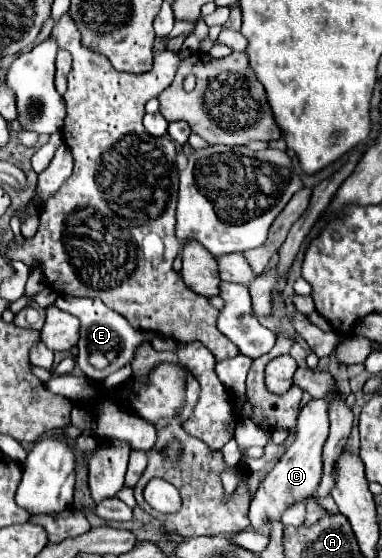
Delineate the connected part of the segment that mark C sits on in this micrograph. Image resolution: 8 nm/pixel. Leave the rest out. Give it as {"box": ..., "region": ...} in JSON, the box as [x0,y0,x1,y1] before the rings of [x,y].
{"box":[249,400,329,526],"region":[[[309,400],[297,418],[295,442],[285,450],[281,460],[275,464],[271,474],[261,482],[249,506],[249,520],[253,526],[267,526],[269,518],[279,520],[283,510],[289,508],[297,500],[305,500],[317,490],[317,484],[323,474],[323,456],[321,448],[329,436],[329,416],[327,416],[329,400]]]}

